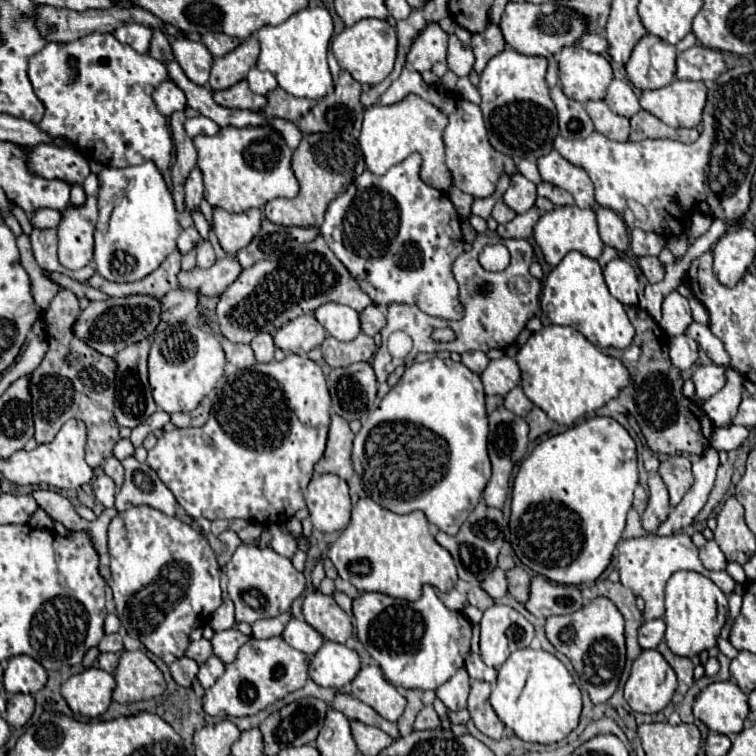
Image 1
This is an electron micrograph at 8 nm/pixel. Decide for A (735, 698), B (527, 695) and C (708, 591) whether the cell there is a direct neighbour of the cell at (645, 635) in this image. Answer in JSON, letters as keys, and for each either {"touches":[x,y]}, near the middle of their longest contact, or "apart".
{"A":"apart","B":"apart","C":{"touches":[665,627]}}

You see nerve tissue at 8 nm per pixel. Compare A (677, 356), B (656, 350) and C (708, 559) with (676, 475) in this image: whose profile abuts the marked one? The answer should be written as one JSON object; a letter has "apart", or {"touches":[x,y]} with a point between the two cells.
{"A":"apart","B":{"touches":[681,453]},"C":"apart"}

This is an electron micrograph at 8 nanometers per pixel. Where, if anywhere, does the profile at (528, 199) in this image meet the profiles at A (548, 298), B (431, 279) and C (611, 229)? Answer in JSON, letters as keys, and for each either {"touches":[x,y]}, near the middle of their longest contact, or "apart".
{"A":"apart","B":"apart","C":"apart"}

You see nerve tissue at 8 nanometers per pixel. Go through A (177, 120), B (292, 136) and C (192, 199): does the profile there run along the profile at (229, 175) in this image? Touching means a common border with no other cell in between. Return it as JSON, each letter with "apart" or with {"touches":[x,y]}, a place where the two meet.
{"A":{"touches":[196,151]},"B":{"touches":[281,135]},"C":{"touches":[202,179]}}

